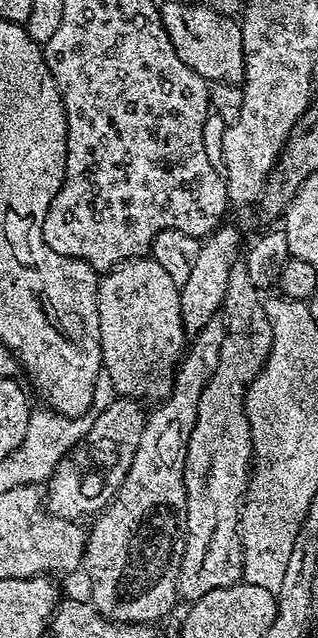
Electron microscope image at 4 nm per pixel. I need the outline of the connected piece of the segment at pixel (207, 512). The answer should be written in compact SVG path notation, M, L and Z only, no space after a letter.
M237 262L230 270L222 316L226 321L222 354L218 370L214 370L212 375L216 400L211 400L214 394L211 387L202 392L202 398L198 402L198 418L194 422L194 432L190 434L184 462L186 526L178 592L183 599L185 596L188 602L195 602L198 598L202 598L202 594L210 594L210 590L222 590L229 588L231 584L239 584L244 574L244 547L240 544L239 530L240 505L248 490L248 478L254 463L252 431L244 409L244 393L248 391L252 379L268 362L268 356L272 352L272 327L268 321L268 312L264 309L261 293L254 286L254 282L250 282L243 263Z

